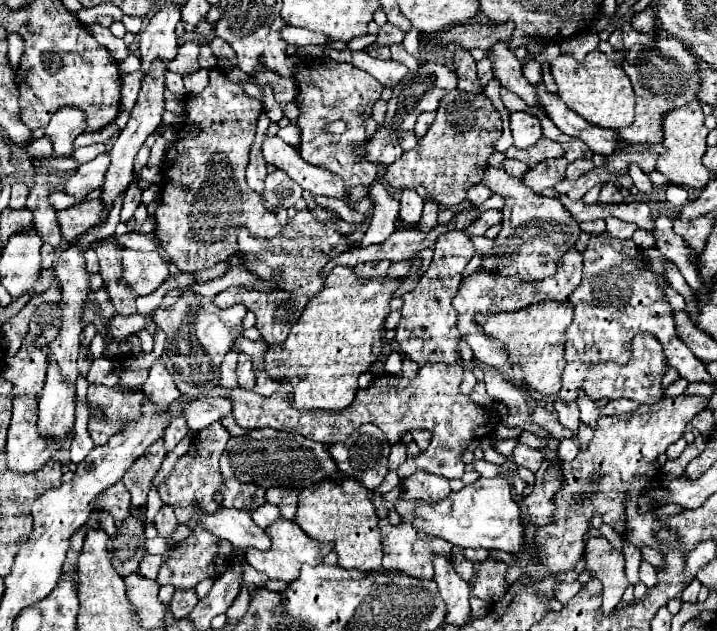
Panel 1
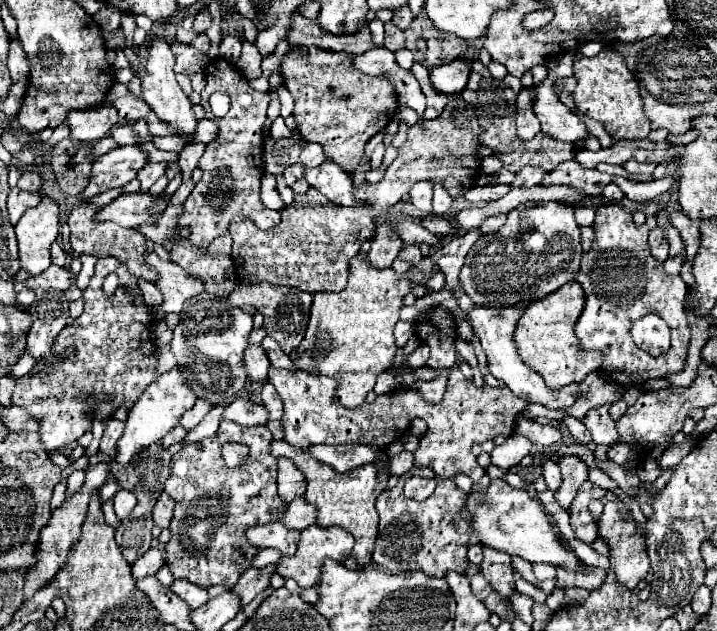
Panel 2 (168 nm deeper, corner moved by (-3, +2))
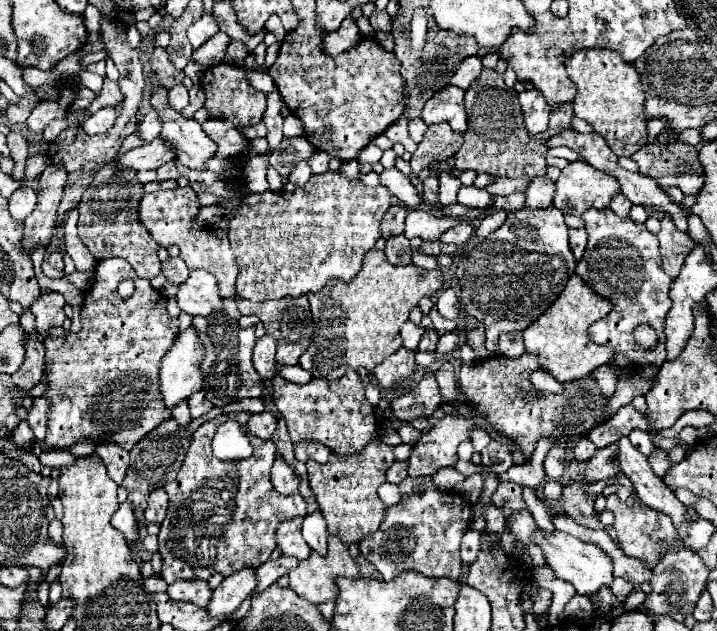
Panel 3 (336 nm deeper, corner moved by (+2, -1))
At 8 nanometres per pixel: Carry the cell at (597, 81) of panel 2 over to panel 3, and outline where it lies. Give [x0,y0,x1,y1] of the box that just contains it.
[565,48,649,156]

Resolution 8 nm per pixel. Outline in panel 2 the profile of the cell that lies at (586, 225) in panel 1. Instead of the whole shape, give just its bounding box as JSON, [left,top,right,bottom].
[574,207,594,227]

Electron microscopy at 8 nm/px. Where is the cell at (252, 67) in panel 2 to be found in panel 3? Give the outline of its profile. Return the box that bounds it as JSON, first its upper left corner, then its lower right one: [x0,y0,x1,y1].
[243,66,275,92]

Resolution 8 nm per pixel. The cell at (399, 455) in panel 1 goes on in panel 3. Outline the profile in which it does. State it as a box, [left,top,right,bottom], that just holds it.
[387,462,407,484]

